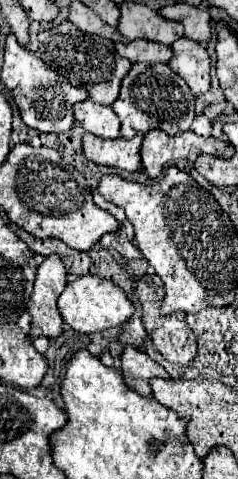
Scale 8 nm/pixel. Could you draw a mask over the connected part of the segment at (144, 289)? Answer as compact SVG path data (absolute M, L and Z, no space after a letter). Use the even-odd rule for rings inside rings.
M158 275L146 276L136 281L136 297L142 305L142 323L154 343L154 349L160 351L164 355L164 359L168 359L170 363L182 363L186 365L188 361L192 361L192 357L196 357L196 337L192 333L192 329L188 329L188 323L178 319L176 315L160 315L160 305L164 299L164 283ZM158 290L158 291L154 291Z

